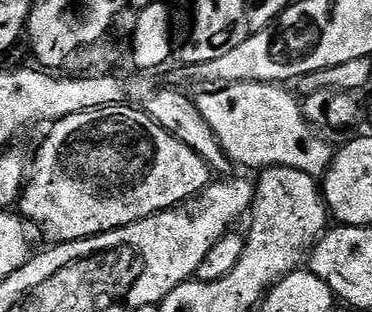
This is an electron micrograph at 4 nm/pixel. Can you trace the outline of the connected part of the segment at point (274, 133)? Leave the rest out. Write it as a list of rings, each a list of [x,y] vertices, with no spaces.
[[[228,84],[216,87],[214,90],[203,90],[200,96],[194,97],[201,118],[209,124],[213,134],[218,138],[232,165],[244,164],[247,168],[262,170],[265,168],[296,168],[305,174],[319,178],[326,173],[331,165],[333,155],[332,145],[316,135],[309,127],[300,101],[294,100],[287,93],[286,87],[278,84]]]

